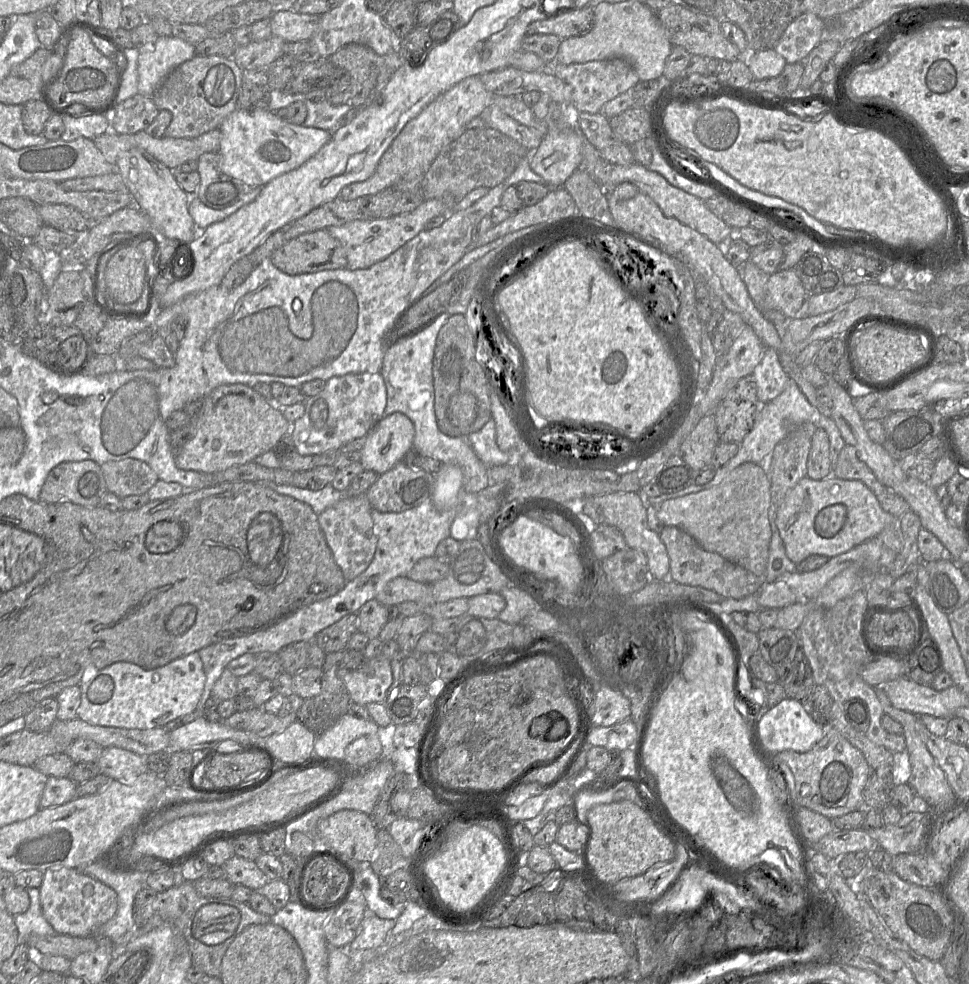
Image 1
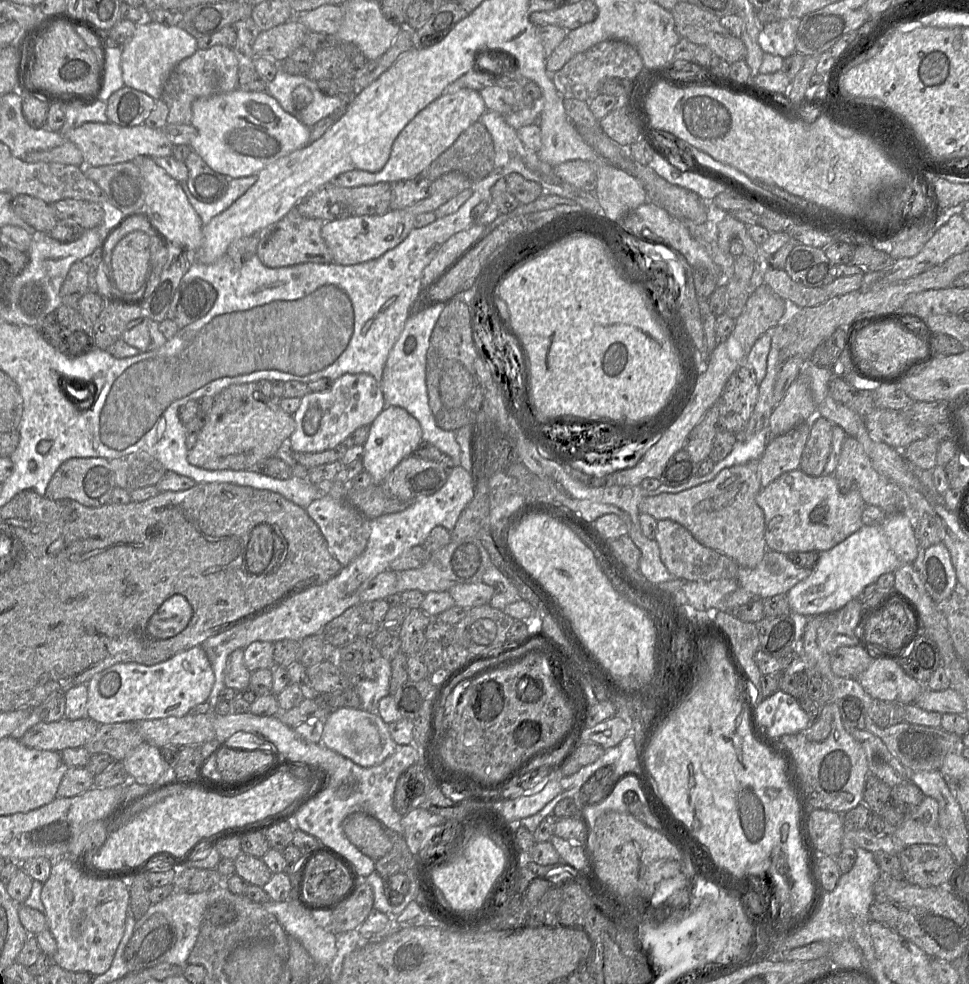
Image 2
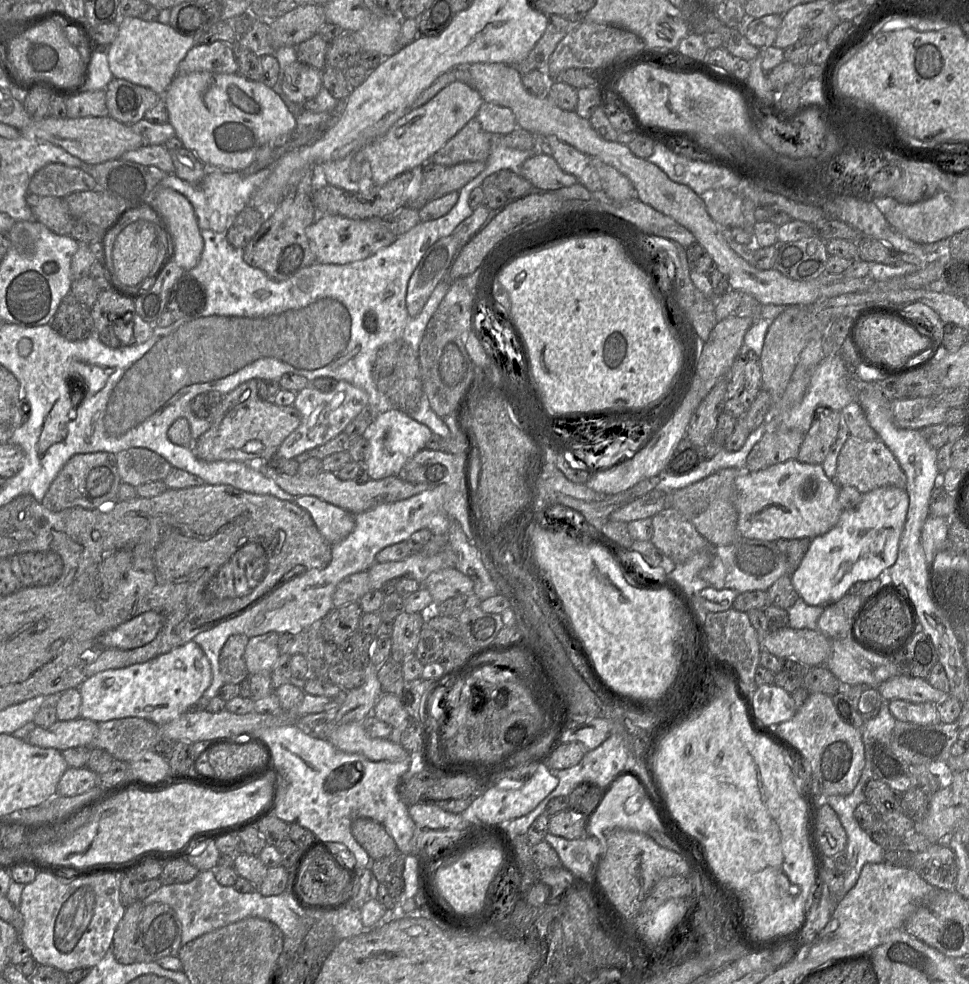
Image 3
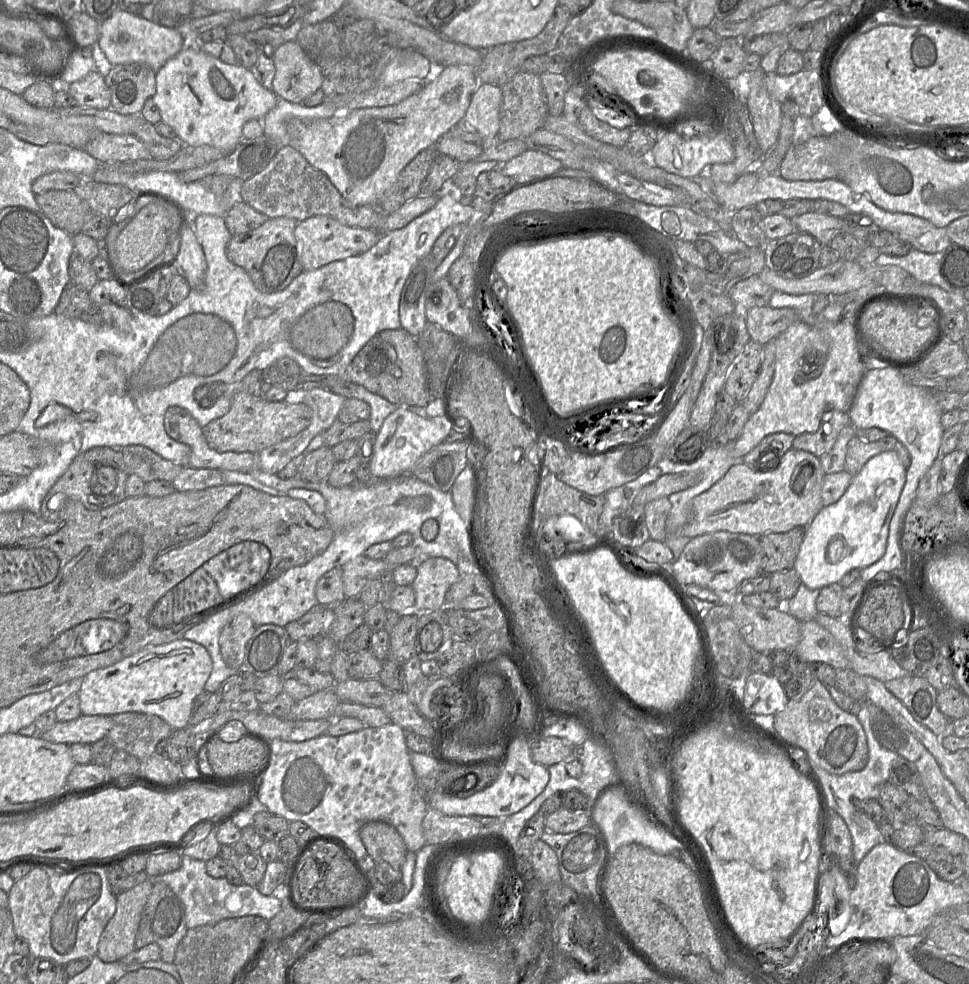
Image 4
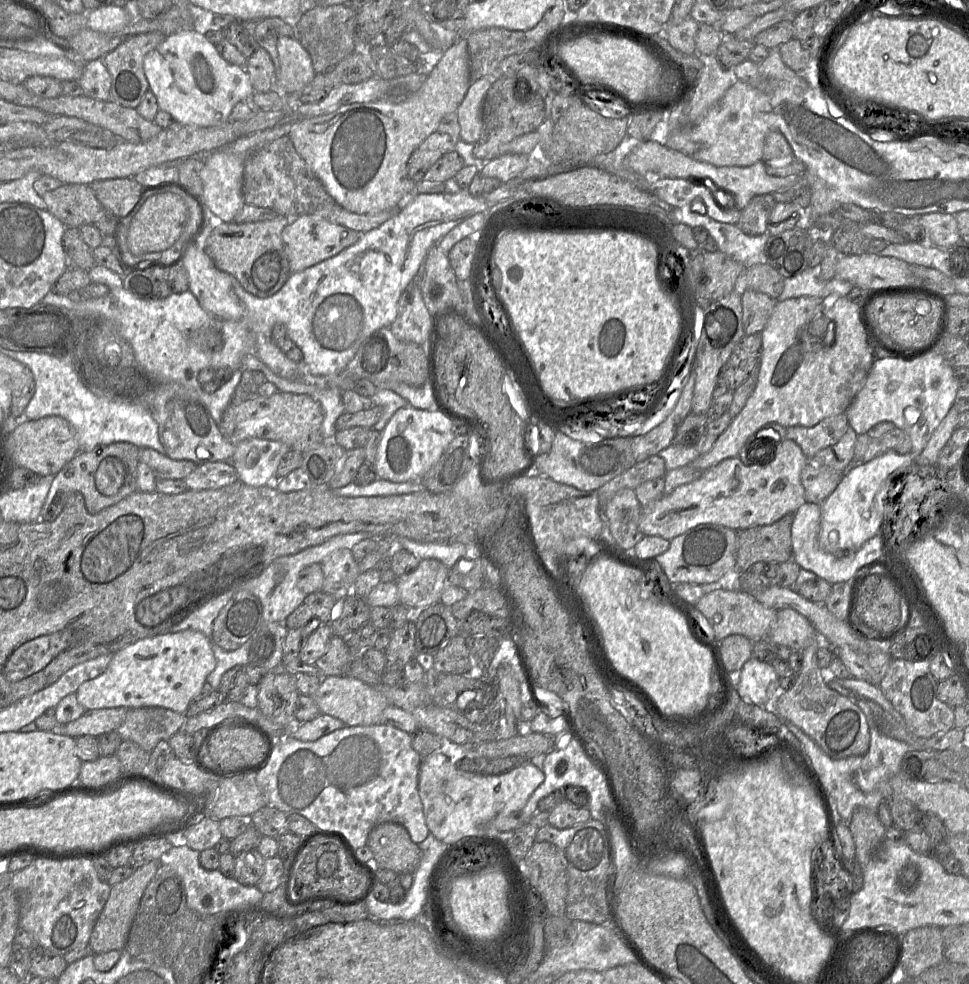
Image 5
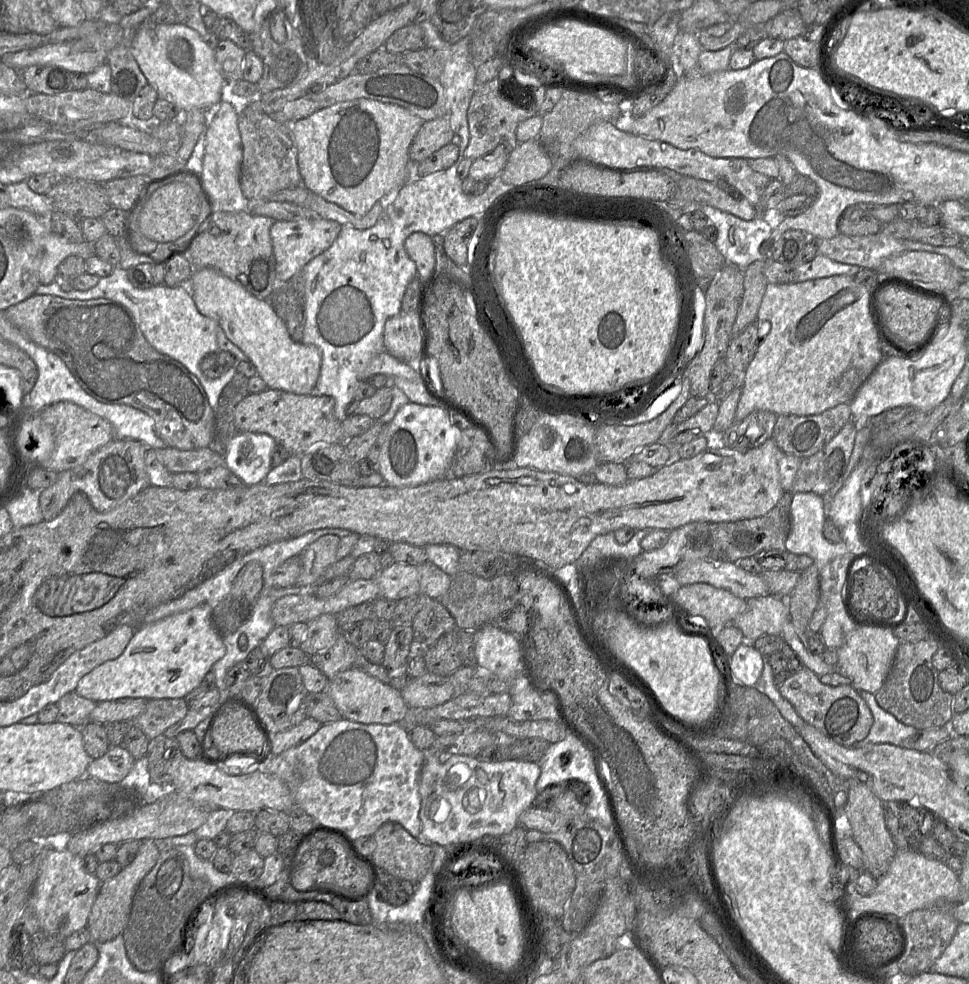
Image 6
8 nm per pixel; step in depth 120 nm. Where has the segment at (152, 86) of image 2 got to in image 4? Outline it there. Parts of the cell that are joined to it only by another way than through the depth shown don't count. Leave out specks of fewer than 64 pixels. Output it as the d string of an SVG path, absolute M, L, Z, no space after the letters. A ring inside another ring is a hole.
M123 10L115 11L101 22L98 43L112 65L142 64L155 72L184 48L184 38L177 29L162 26Z

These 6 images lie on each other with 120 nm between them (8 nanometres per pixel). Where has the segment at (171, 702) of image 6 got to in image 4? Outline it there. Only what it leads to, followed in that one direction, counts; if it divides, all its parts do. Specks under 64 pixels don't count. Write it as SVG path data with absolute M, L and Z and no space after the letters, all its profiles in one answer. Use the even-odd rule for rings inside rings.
M125 712L112 716L112 727L106 738L116 750L124 750L143 763L154 754L157 743L168 739L173 731L158 716Z

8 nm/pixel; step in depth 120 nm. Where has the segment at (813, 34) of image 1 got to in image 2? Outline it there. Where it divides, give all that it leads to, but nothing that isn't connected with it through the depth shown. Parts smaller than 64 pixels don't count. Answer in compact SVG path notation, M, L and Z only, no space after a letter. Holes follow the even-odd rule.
M788 17L762 25L758 41L764 53L786 58L796 52L795 40L801 18Z

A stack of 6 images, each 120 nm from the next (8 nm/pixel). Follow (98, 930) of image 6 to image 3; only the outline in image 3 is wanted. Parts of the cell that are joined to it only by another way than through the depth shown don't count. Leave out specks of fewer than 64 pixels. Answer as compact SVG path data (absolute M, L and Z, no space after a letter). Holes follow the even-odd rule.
M141 900L126 907L114 932L112 950L115 959L120 964L131 964L136 961L135 941L143 908Z

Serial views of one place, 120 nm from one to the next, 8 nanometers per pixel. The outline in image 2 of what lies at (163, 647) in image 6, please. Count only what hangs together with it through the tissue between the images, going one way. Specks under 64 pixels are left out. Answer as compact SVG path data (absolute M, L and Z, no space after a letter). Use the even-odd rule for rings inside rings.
M200 646L153 666L118 663L86 682L86 718L103 725L185 716L190 709L206 701L213 682L213 670Z

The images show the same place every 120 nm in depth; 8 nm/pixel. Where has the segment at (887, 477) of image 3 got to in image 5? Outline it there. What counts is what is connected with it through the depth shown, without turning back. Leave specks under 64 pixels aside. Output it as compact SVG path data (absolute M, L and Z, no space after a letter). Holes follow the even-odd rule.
M881 421L867 433L857 436L854 458L848 470L854 464L866 463L887 451L908 454L911 452L911 444L911 438L904 430L895 427L890 421Z

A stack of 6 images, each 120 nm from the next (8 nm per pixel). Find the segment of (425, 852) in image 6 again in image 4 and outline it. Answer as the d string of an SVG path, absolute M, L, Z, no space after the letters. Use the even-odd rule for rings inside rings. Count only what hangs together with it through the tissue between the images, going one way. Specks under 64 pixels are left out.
M383 821L368 822L361 827L359 836L367 854L376 863L388 863L393 867L403 865L408 850L392 825Z

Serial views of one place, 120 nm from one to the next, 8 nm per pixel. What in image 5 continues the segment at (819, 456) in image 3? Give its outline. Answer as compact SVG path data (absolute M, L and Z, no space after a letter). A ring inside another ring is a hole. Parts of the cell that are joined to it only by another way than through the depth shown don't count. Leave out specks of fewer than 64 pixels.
M846 413L823 419L812 427L792 426L786 428L786 438L794 441L808 459L820 450L836 444L848 428Z

